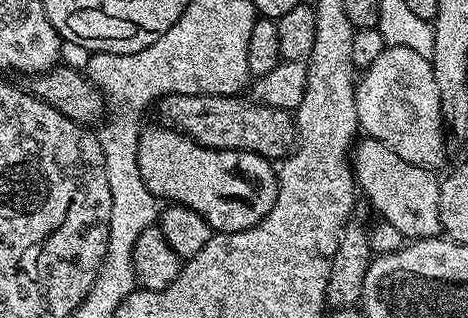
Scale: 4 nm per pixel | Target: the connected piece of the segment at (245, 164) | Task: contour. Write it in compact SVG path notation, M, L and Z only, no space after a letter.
M164 126L149 128L137 138L137 161L139 174L154 196L165 202L182 204L199 214L218 232L238 232L254 228L275 206L277 197L277 173L274 165L254 152L240 152L226 148L205 148L201 144Z

